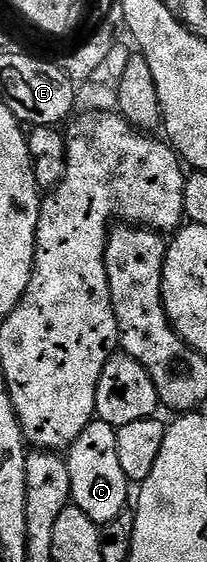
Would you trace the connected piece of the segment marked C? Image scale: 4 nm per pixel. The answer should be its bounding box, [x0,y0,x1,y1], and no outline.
[66,419,130,527]

